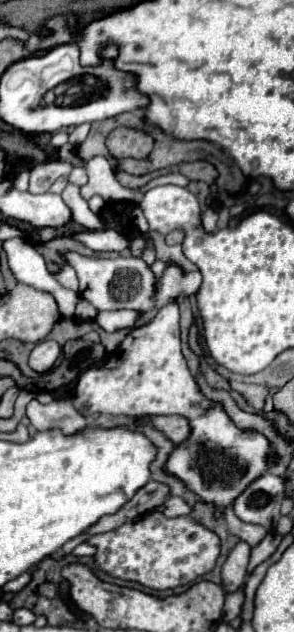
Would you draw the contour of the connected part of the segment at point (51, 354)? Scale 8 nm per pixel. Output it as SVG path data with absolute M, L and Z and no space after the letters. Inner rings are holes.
M40 341L30 353L30 369L36 373L46 373L52 369L56 359L60 357L60 345L56 341Z

